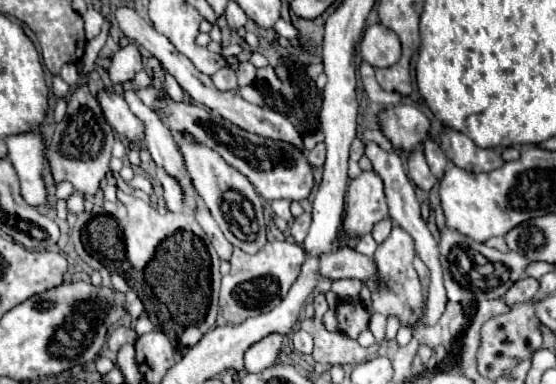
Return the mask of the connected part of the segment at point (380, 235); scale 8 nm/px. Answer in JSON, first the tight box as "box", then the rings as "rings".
{"box":[371,219,391,241],"rings":[[[383,219],[383,221],[379,221],[375,227],[373,227],[373,231],[371,231],[371,235],[373,235],[373,239],[375,241],[385,241],[387,239],[387,235],[391,233],[391,219]]]}

